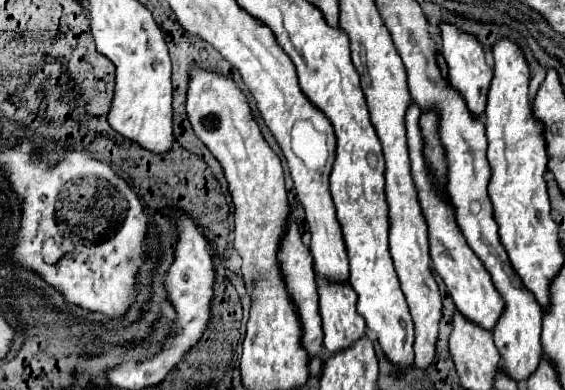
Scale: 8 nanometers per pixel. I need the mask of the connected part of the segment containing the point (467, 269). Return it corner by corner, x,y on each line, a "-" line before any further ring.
411,102
407,114
405,114
405,124
407,124
407,142
409,142
409,156
411,156
411,174
413,182
419,194
419,204
423,208
423,216
429,226
429,248
431,248
431,262
435,272
443,278
447,292
451,294
457,310
465,314
471,322
493,330
501,310
503,310
503,298
495,290
489,272
485,270
483,262
475,256
475,252
467,246
467,240
463,238
463,232
457,224
457,214
455,214
455,204
449,200
443,202
435,190
431,190
431,174
427,174
427,164
423,162
423,134
419,134
419,114
421,108

